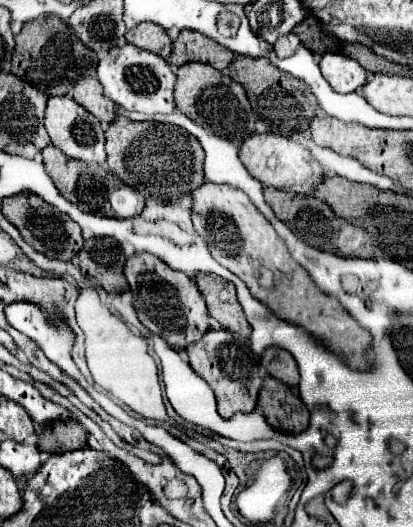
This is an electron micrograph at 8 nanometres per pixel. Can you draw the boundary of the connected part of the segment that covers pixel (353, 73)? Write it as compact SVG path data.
M326 52L322 56L320 70L328 84L340 94L358 92L366 84L366 70L344 54Z

